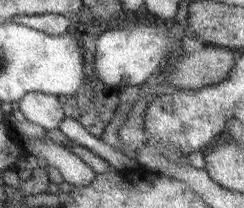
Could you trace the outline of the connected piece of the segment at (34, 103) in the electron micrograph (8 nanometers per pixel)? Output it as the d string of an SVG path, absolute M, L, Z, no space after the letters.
M29 92L23 94L18 104L18 111L23 114L25 120L42 127L44 130L57 129L59 122L64 119L56 95Z

